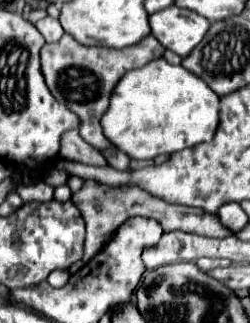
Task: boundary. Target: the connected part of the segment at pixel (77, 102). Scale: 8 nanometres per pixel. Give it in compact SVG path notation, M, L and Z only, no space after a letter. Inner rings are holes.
M68 33L56 43L46 43L40 51L42 75L44 75L44 81L50 89L50 93L80 117L82 139L86 139L90 145L94 145L98 151L102 151L102 155L108 159L110 167L114 167L114 169L120 169L120 171L128 169L130 157L126 153L122 153L120 149L114 149L114 145L110 145L110 141L106 141L106 135L102 133L102 125L100 125L102 113L106 113L114 85L118 85L122 75L126 75L132 69L140 69L140 67L148 65L150 61L162 57L162 53L164 53L164 47L158 45L156 37L152 37L152 35L144 37L138 45L132 45L126 49L104 49L104 47L80 45Z

